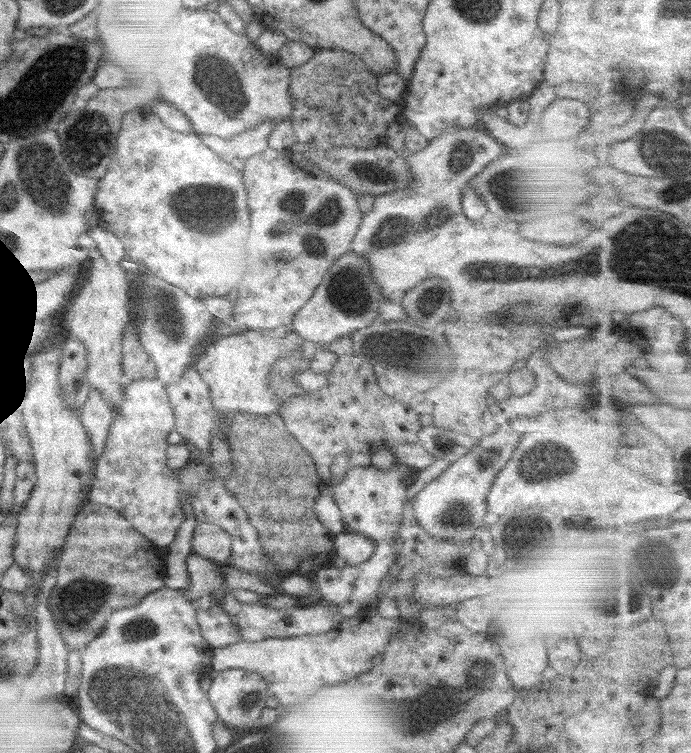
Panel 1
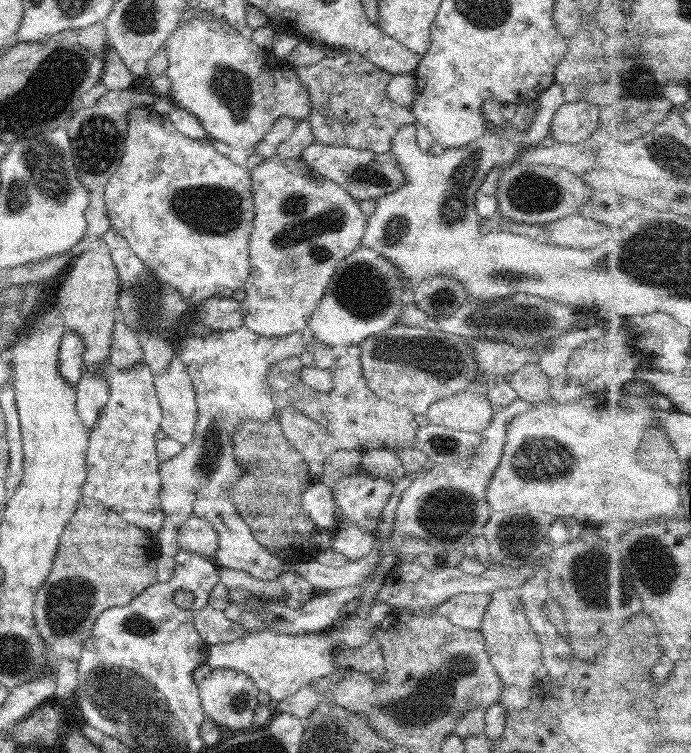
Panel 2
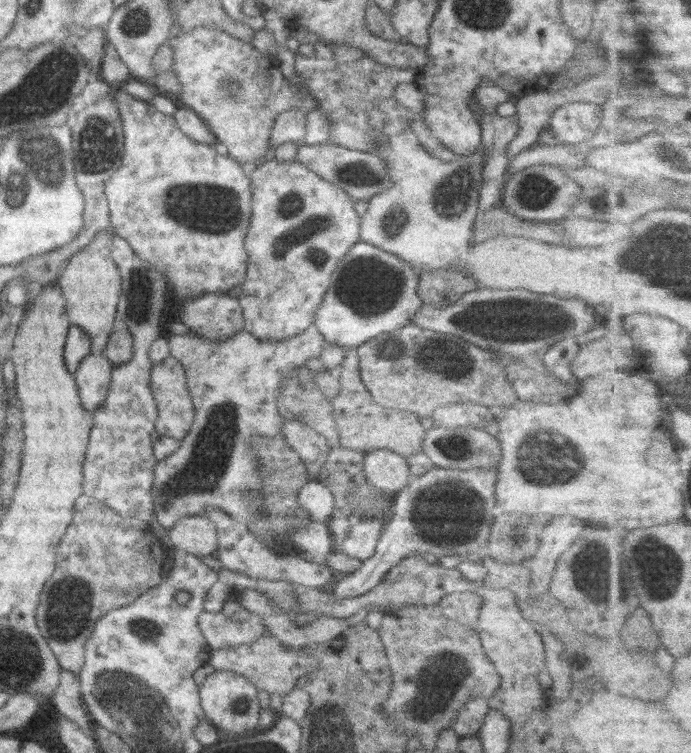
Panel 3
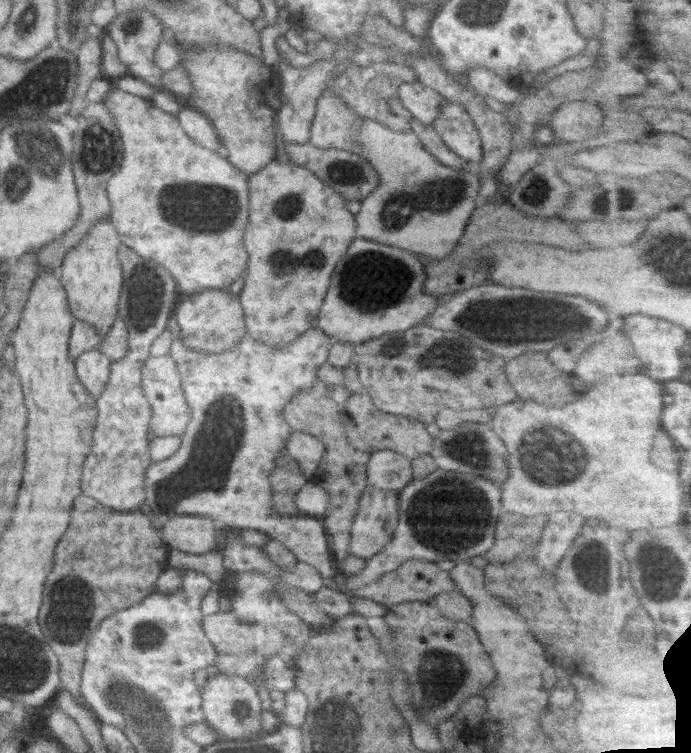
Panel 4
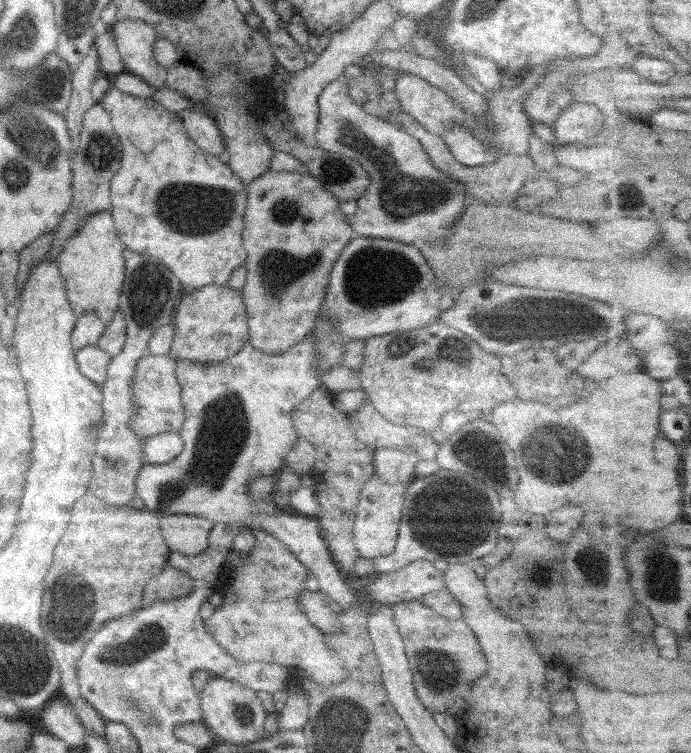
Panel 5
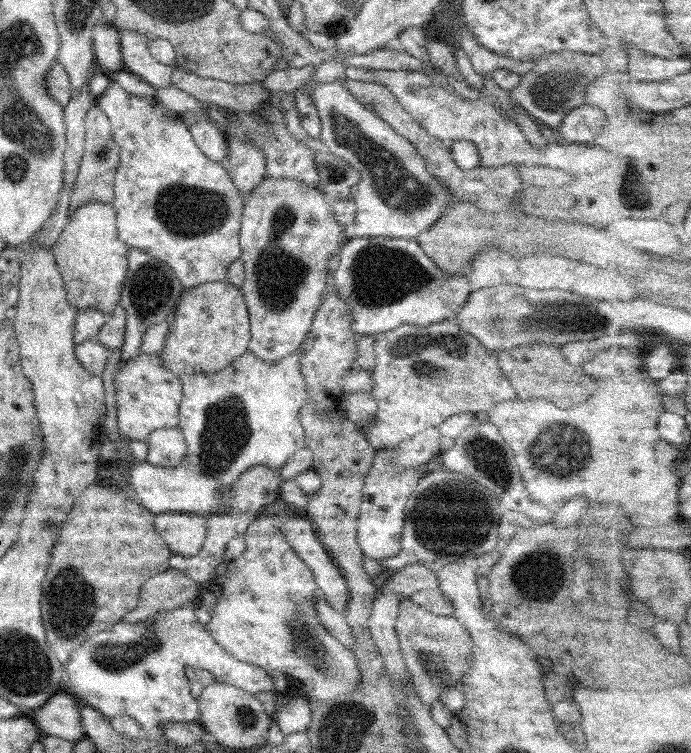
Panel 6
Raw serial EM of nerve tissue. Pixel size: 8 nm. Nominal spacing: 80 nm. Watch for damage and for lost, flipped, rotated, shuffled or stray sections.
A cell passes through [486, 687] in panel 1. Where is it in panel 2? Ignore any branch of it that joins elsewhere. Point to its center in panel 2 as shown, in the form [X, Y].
[435, 671]

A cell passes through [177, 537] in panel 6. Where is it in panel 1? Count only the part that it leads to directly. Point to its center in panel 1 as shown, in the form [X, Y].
[211, 541]

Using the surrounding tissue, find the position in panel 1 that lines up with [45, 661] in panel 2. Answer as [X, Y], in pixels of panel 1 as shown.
[54, 664]

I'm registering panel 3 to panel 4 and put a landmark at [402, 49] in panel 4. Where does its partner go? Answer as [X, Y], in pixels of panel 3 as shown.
[402, 49]

